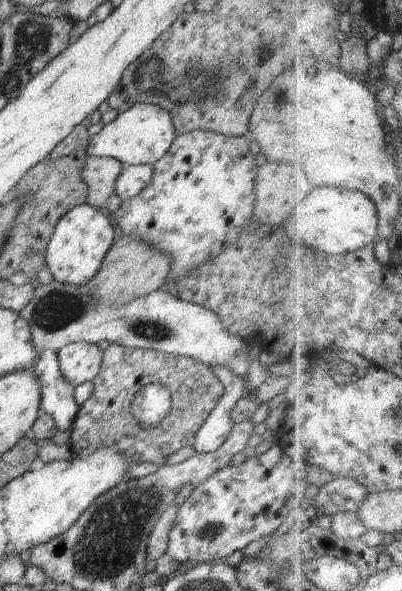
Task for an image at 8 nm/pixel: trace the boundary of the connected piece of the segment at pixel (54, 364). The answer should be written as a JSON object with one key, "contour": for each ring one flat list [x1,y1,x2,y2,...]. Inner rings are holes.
{"contour":[[40,350,37,354,39,362,32,368,32,374,40,384,40,408,53,418,57,430,71,430,79,411,74,399,74,386,62,376,54,350]]}

